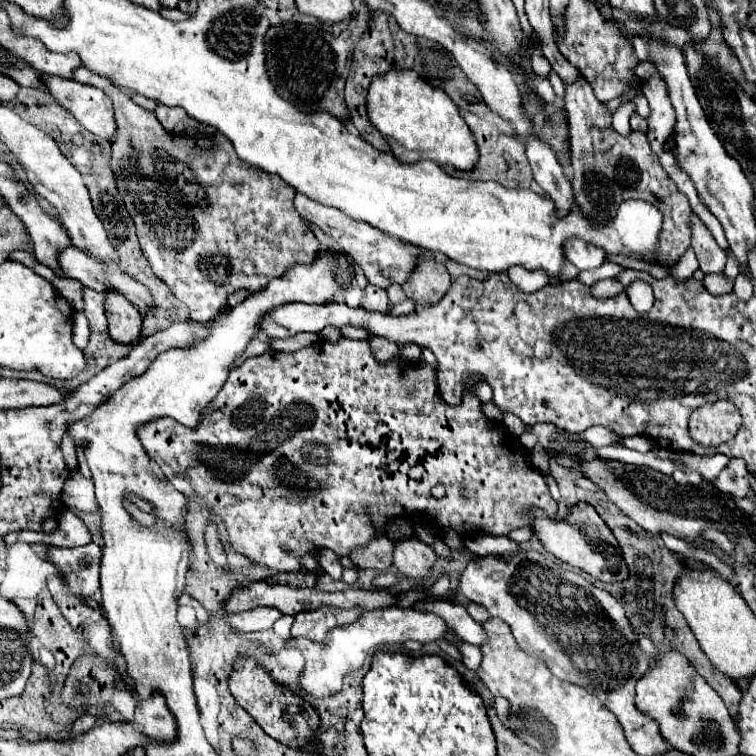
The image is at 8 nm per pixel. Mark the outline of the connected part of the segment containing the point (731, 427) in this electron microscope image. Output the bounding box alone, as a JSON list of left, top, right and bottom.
[688,402,740,446]

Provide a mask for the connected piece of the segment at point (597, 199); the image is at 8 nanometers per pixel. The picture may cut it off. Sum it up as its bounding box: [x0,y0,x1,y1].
[564,76,692,266]

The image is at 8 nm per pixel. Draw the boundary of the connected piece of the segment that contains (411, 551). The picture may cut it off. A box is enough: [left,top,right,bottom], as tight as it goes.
[394,538,436,580]

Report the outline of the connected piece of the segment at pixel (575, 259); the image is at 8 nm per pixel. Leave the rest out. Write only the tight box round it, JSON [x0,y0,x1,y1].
[564,238,604,270]

